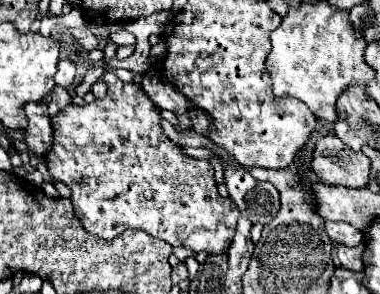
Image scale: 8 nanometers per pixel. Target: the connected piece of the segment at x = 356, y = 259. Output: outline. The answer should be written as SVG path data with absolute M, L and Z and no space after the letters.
M358 244L356 248L344 248L344 246L338 246L338 260L344 268L350 268L350 270L362 270L364 264L362 264L362 250L364 250L364 244Z

